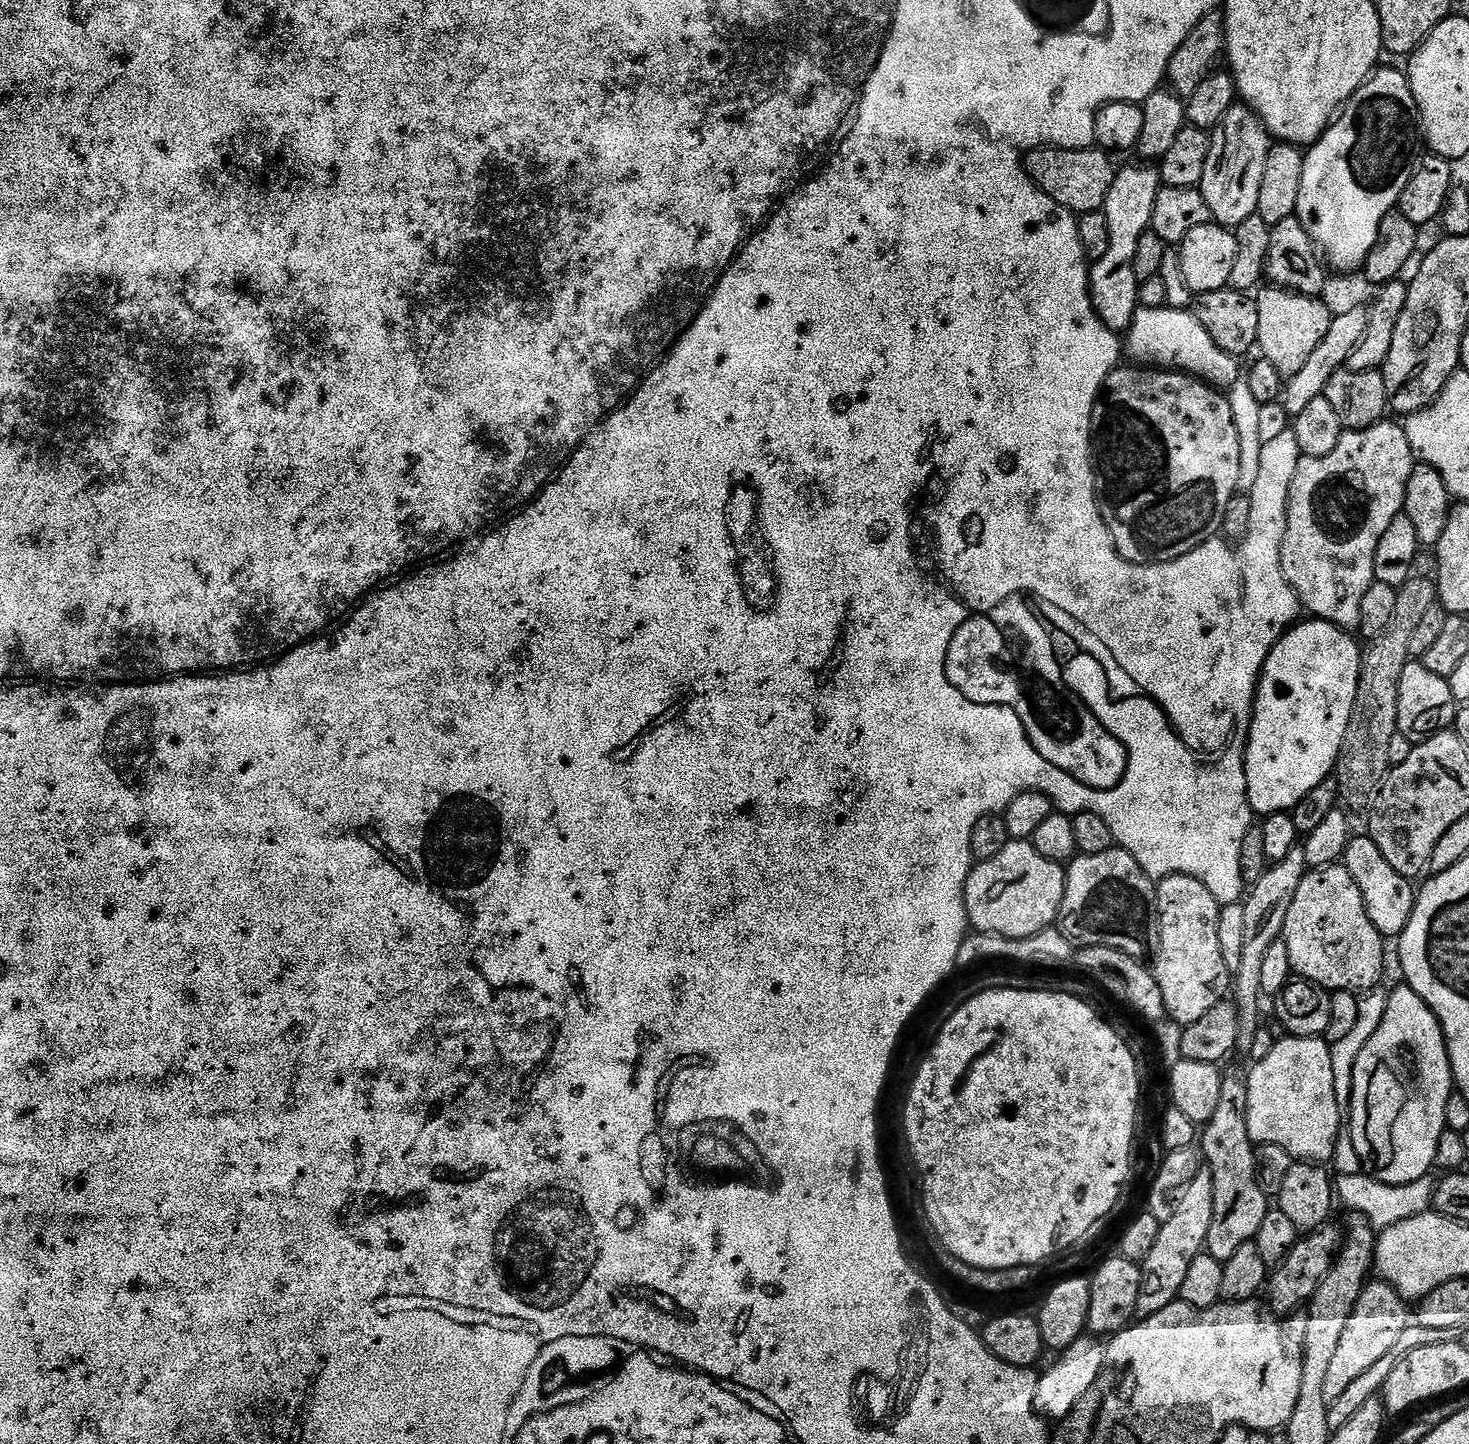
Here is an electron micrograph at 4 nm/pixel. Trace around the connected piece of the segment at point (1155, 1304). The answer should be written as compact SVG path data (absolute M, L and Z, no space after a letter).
M1201 1170L1190 1182L1190 1190L1186 1190L1186 1198L1174 1210L1174 1218L1163 1221L1158 1230L1158 1238L1140 1264L1140 1293L1136 1316L1143 1318L1158 1314L1158 1310L1166 1310L1166 1306L1180 1300L1182 1281L1190 1270L1194 1258L1198 1258L1204 1251L1210 1234L1210 1218L1214 1218L1212 1205L1212 1174Z

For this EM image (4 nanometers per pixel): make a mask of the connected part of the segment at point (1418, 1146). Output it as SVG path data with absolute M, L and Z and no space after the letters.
M1412 988L1391 989L1382 1026L1362 1046L1362 1054L1354 1062L1350 1131L1361 1169L1383 1184L1409 1184L1429 1175L1435 1165L1439 1139L1446 1129L1446 1102L1450 1102L1453 1091L1452 1063L1448 1060L1448 1046L1438 1018Z

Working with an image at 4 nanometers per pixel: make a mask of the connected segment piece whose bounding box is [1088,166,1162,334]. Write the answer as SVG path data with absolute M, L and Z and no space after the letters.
M1152 166L1144 167L1148 168L1123 169L1121 167L1117 171L1114 182L1110 186L1110 194L1106 198L1102 209L1110 222L1110 250L1106 250L1106 254L1102 254L1102 258L1098 258L1091 265L1088 273L1088 290L1092 293L1094 310L1098 314L1098 318L1102 318L1104 325L1111 332L1117 334L1127 333L1128 327L1132 325L1132 319L1136 316L1140 284L1134 274L1134 266L1132 265L1134 250L1138 250L1138 238L1142 238L1142 234L1149 231L1152 215L1154 214L1154 202L1162 187L1159 171Z

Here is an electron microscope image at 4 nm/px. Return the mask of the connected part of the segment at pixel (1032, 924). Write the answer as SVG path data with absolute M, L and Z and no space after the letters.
M1009 839L1006 850L995 858L979 861L966 882L964 905L969 925L977 933L1025 940L1057 923L1064 897L1065 869L1042 858L1027 840Z

